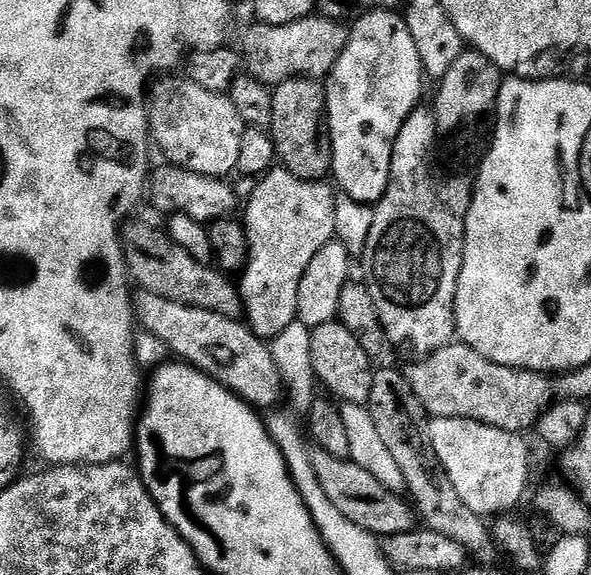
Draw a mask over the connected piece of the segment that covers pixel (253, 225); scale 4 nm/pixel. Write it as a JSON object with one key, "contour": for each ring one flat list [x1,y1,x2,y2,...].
{"contour":[[284,167,270,169,254,184,257,186,249,197,249,206,245,209,245,217,243,216,245,234,249,240,249,262,240,274,239,292,244,320,259,338,275,338,279,331,287,331,287,327,291,327,291,323,297,320,299,283,303,279,303,271,307,271,311,259,315,259,315,255,319,255,319,251,323,251,323,247,336,238,337,198,334,186,325,184,329,183,321,179,299,179,290,169]]}

